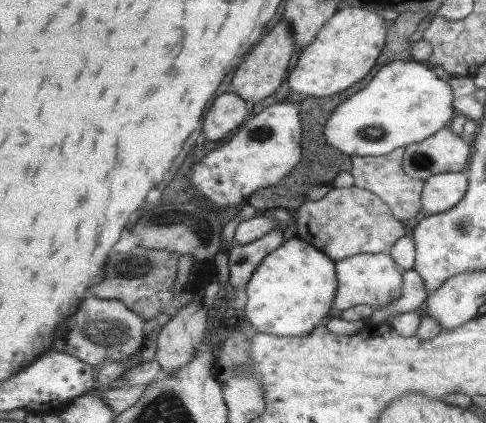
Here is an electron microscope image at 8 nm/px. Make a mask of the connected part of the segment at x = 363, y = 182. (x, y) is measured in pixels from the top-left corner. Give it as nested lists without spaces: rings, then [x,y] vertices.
[[[397,148],[382,156],[349,156],[349,171],[354,179],[353,185],[374,193],[400,222],[415,217],[421,211],[420,191],[423,187],[423,180],[411,179],[403,173],[401,167],[403,152],[404,148]]]

